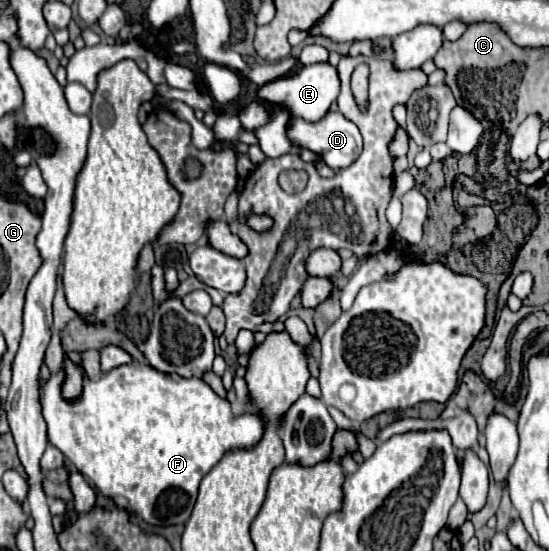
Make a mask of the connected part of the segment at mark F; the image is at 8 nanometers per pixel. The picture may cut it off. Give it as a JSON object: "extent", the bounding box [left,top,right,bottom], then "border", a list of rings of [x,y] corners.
{"extent":[40,364,266,526],"border":[[[126,364],[102,374],[100,380],[84,382],[84,392],[76,402],[66,402],[60,394],[64,372],[52,374],[40,390],[42,416],[48,424],[48,440],[70,460],[88,480],[118,508],[140,516],[152,526],[186,524],[194,508],[200,480],[228,452],[256,446],[264,432],[266,420],[254,412],[234,414],[226,398],[220,398],[202,378],[180,378],[162,374],[152,366]]]}

